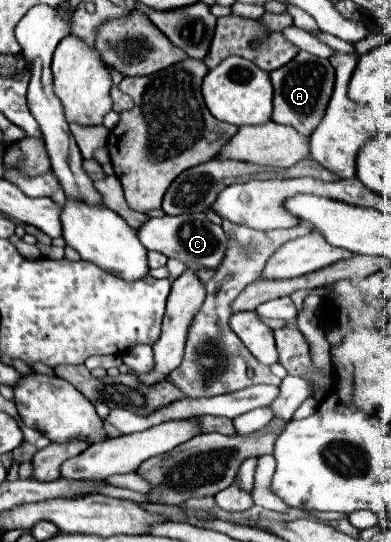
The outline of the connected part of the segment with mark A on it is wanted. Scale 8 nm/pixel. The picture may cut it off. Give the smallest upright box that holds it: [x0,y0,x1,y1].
[270,52,334,136]

